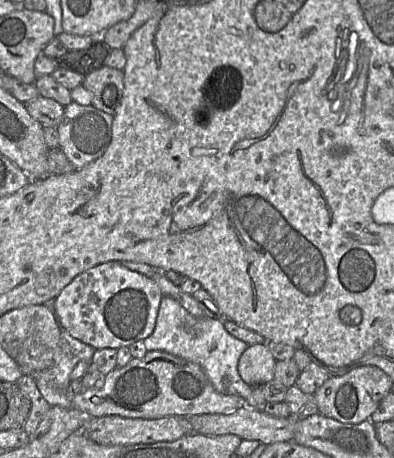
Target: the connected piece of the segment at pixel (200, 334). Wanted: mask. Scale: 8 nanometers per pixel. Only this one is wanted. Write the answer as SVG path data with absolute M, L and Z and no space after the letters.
M163 295L155 328L143 343L147 351L165 351L198 364L219 393L238 395L245 400L252 393L253 387L245 383L238 372L240 356L248 344L231 335L225 329L223 319L195 317L175 299Z

